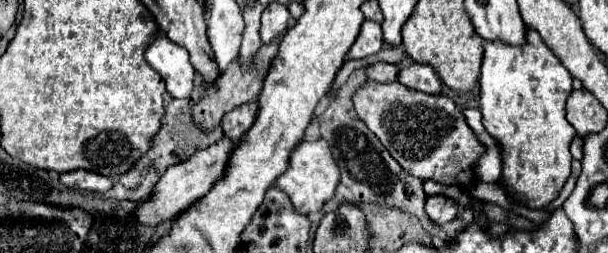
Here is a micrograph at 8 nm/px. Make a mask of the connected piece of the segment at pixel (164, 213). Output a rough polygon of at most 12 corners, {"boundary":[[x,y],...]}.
{"boundary":[[221,137],[169,167],[137,221],[189,209],[225,175],[239,141]]}

